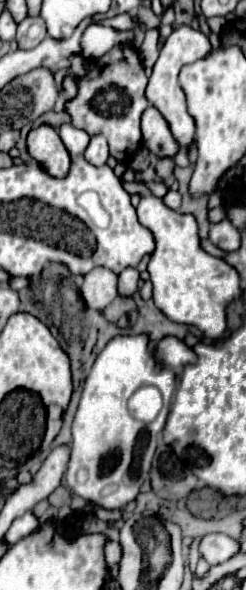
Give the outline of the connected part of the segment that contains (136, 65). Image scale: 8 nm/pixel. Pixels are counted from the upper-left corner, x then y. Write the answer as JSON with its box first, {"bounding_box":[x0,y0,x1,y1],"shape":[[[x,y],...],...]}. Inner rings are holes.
{"bounding_box":[66,44,148,164],"shape":[[[118,44],[102,58],[92,62],[86,76],[76,78],[78,94],[66,102],[66,112],[70,114],[72,124],[86,130],[90,136],[102,134],[110,144],[110,156],[114,156],[122,164],[130,164],[134,154],[142,146],[140,116],[148,106],[148,100],[144,96],[148,76],[144,74],[140,54],[134,50],[130,54],[130,50],[132,48],[126,44]],[[112,88],[116,90],[118,98],[108,98],[106,92]]]}

